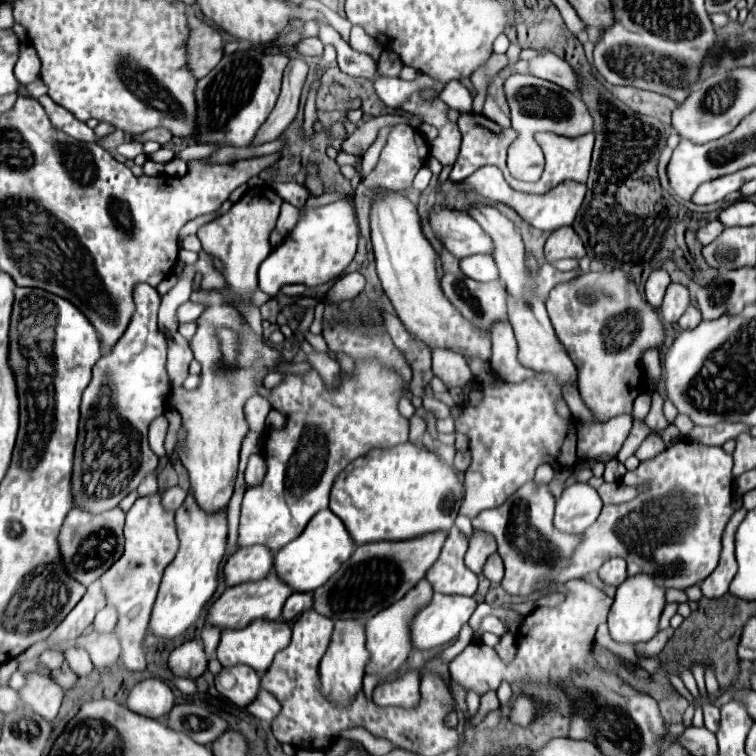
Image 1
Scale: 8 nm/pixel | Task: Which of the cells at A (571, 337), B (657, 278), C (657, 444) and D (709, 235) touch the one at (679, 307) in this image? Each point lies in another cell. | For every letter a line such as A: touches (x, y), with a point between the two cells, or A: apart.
A: touches (661, 319)
B: touches (664, 294)
C: apart
D: apart

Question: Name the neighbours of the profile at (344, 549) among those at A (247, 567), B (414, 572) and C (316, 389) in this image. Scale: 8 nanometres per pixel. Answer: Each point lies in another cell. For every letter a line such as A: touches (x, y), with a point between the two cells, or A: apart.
A: touches (272, 562)
B: touches (336, 570)
C: touches (301, 531)

